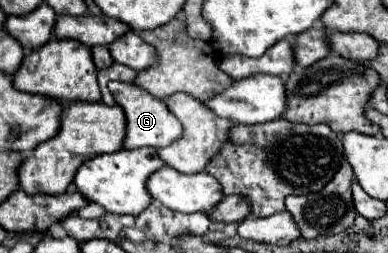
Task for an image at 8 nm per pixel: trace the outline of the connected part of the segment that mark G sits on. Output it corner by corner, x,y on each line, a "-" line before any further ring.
110,82
108,88
114,94
116,104
124,110
124,116
126,116
126,136
124,136
122,148
126,148
126,150
144,148
144,146
164,148
164,146
172,144
178,136
182,136
182,124
178,122
178,118
174,118
170,114
170,110
164,106
162,100
158,100
152,94
144,92
142,88
134,88
134,84
126,84
126,82

